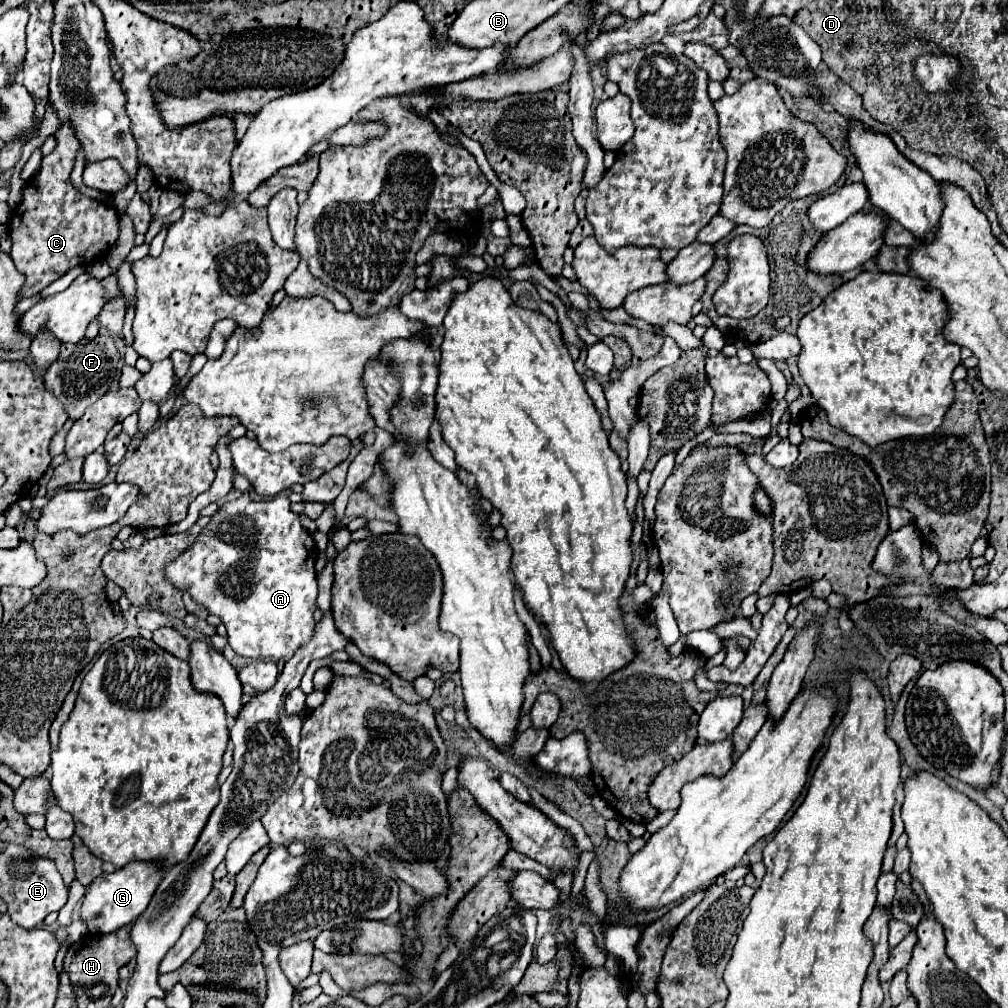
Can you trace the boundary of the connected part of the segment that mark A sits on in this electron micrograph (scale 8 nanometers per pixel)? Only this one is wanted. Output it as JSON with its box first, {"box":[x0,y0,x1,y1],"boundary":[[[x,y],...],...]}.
{"box":[168,493,318,661],"boundary":[[[244,493],[236,501],[228,501],[216,511],[210,523],[202,529],[196,543],[184,551],[178,559],[168,563],[168,579],[190,593],[190,597],[204,605],[208,613],[218,615],[228,629],[228,641],[236,655],[250,659],[270,659],[288,661],[296,647],[302,647],[312,639],[314,609],[316,609],[316,571],[314,563],[318,557],[316,543],[312,535],[300,525],[296,513],[290,511],[290,499],[274,497],[272,501],[252,501]]]}

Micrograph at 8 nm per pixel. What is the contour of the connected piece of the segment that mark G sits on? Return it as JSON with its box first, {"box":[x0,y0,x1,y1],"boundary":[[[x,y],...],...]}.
{"box":[80,861,166,933],"boundary":[[[134,861],[134,863],[126,865],[124,869],[96,877],[86,887],[82,907],[80,907],[80,915],[82,915],[82,921],[86,923],[88,933],[112,933],[112,931],[132,923],[148,907],[158,883],[160,883],[160,877],[164,877],[164,873],[166,871],[160,869],[160,865]]]}

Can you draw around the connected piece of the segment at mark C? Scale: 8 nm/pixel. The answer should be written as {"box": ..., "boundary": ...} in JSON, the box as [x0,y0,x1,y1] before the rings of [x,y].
{"box":[8,127,120,297],"boundary":[[[60,127],[54,137],[58,141],[56,149],[42,159],[40,173],[28,181],[22,203],[10,215],[8,229],[14,243],[10,257],[16,269],[26,277],[22,297],[38,295],[68,269],[88,265],[92,259],[102,257],[120,235],[116,209],[108,203],[88,199],[70,183],[72,165],[78,155],[72,127]]]}

